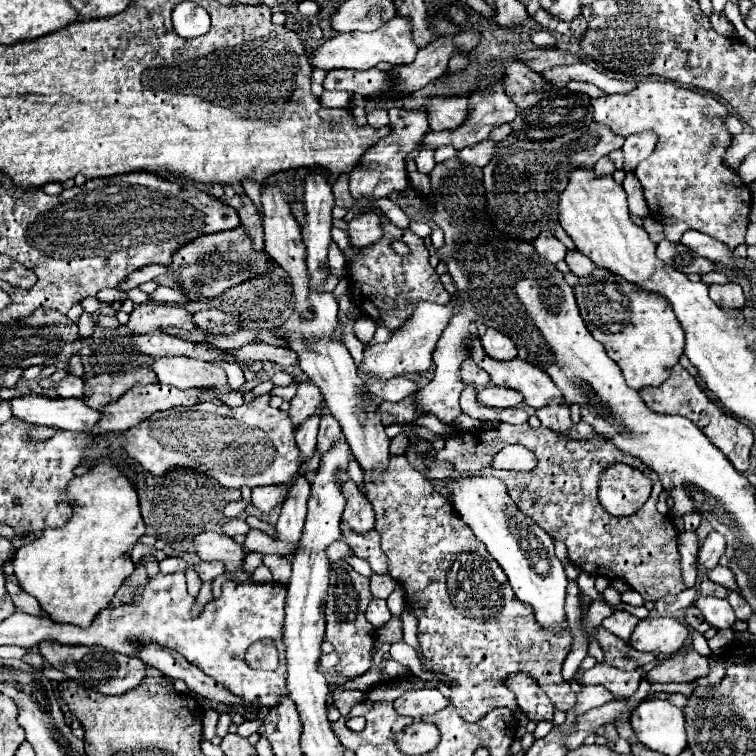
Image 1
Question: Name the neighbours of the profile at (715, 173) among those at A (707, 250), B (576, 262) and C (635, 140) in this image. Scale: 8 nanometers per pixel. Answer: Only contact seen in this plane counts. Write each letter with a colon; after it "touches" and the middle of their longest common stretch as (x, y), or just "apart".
A: touches (707, 235)
B: apart
C: touches (655, 144)

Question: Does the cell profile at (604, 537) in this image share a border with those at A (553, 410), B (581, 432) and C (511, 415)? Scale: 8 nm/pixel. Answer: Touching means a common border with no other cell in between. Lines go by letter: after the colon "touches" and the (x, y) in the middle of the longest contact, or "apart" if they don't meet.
A: touches (553, 430)
B: touches (580, 439)
C: touches (514, 424)

